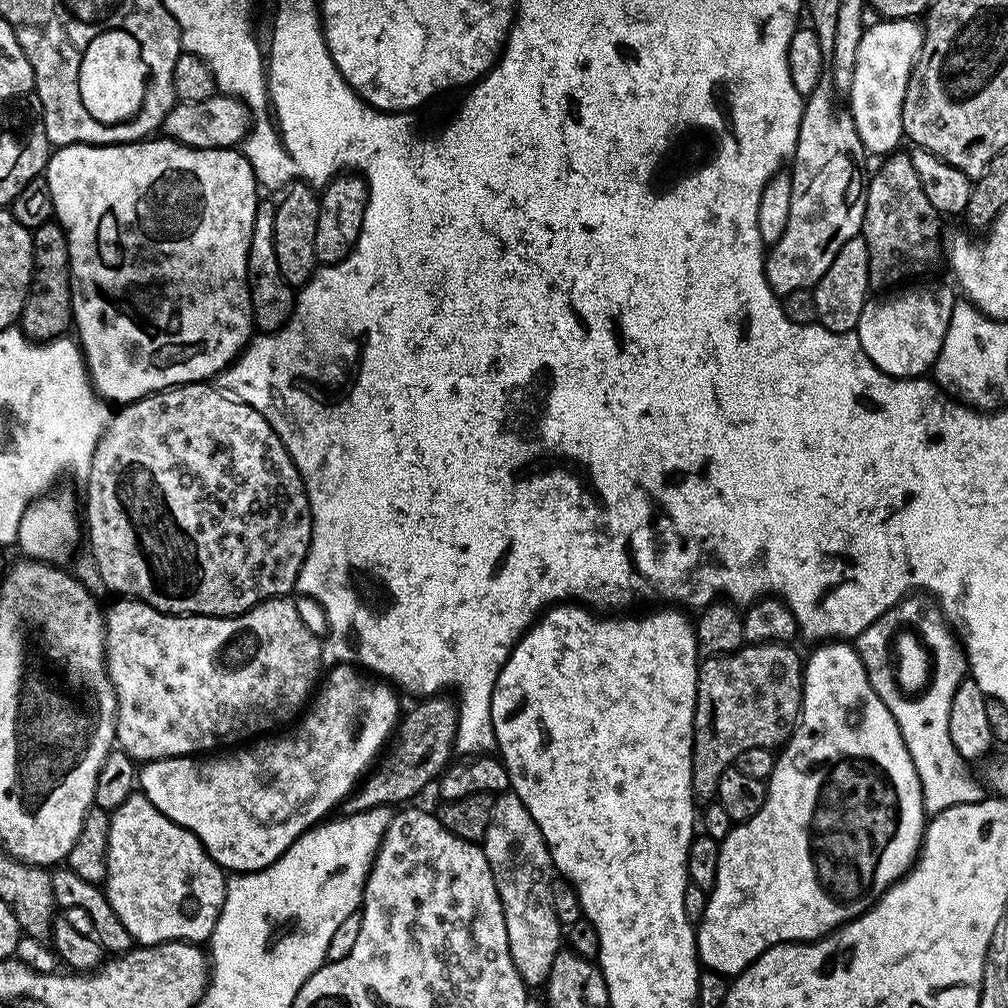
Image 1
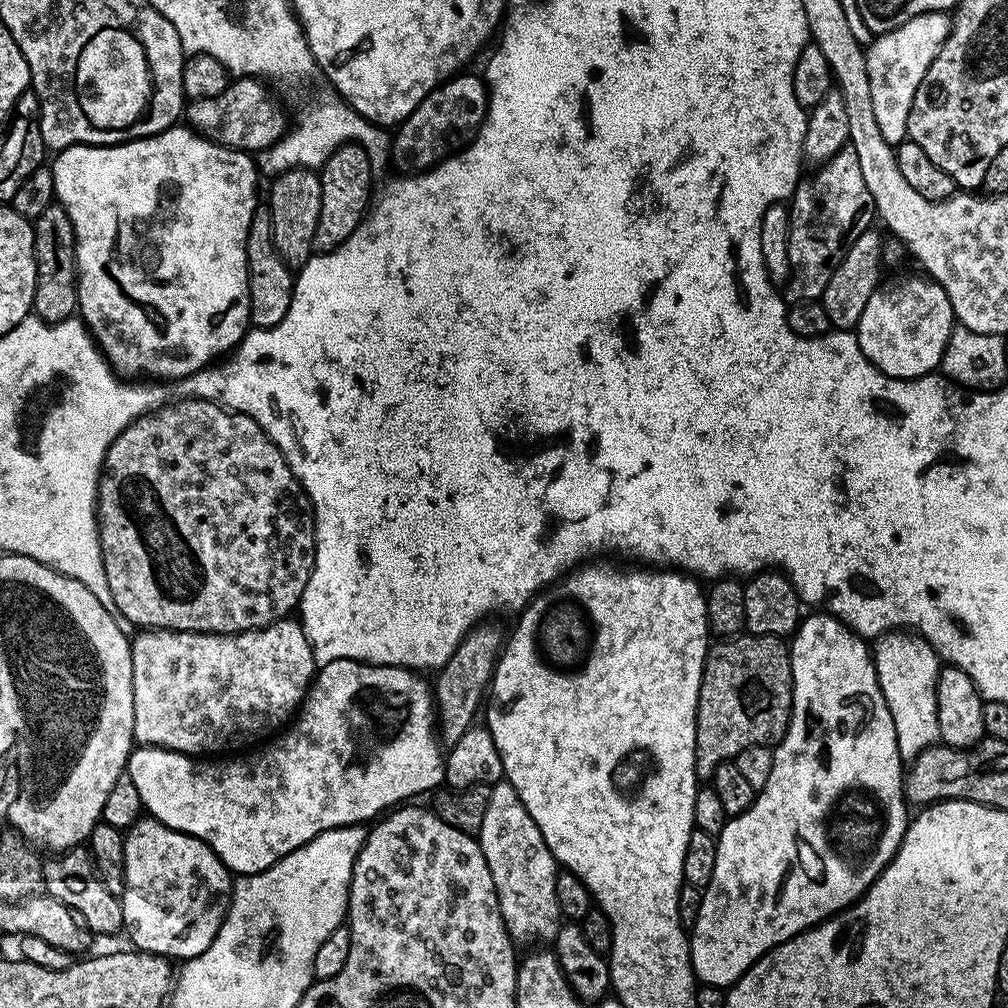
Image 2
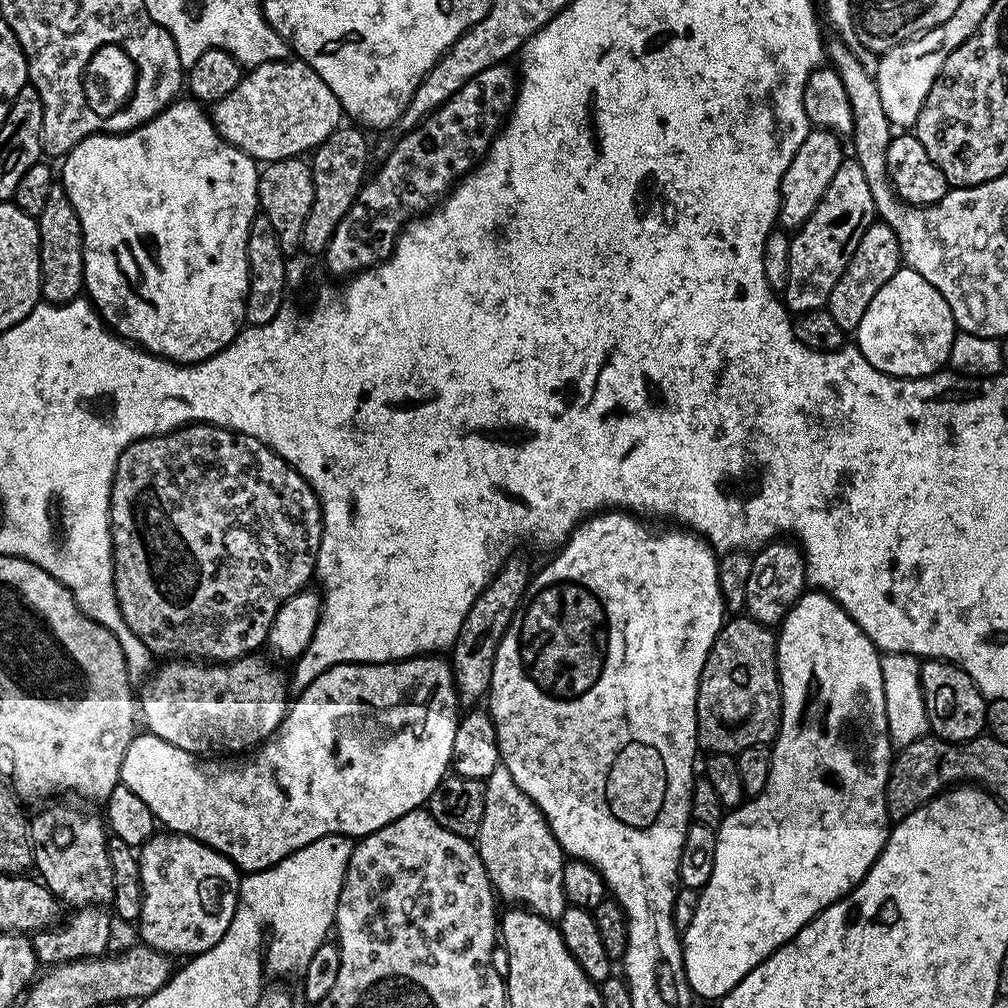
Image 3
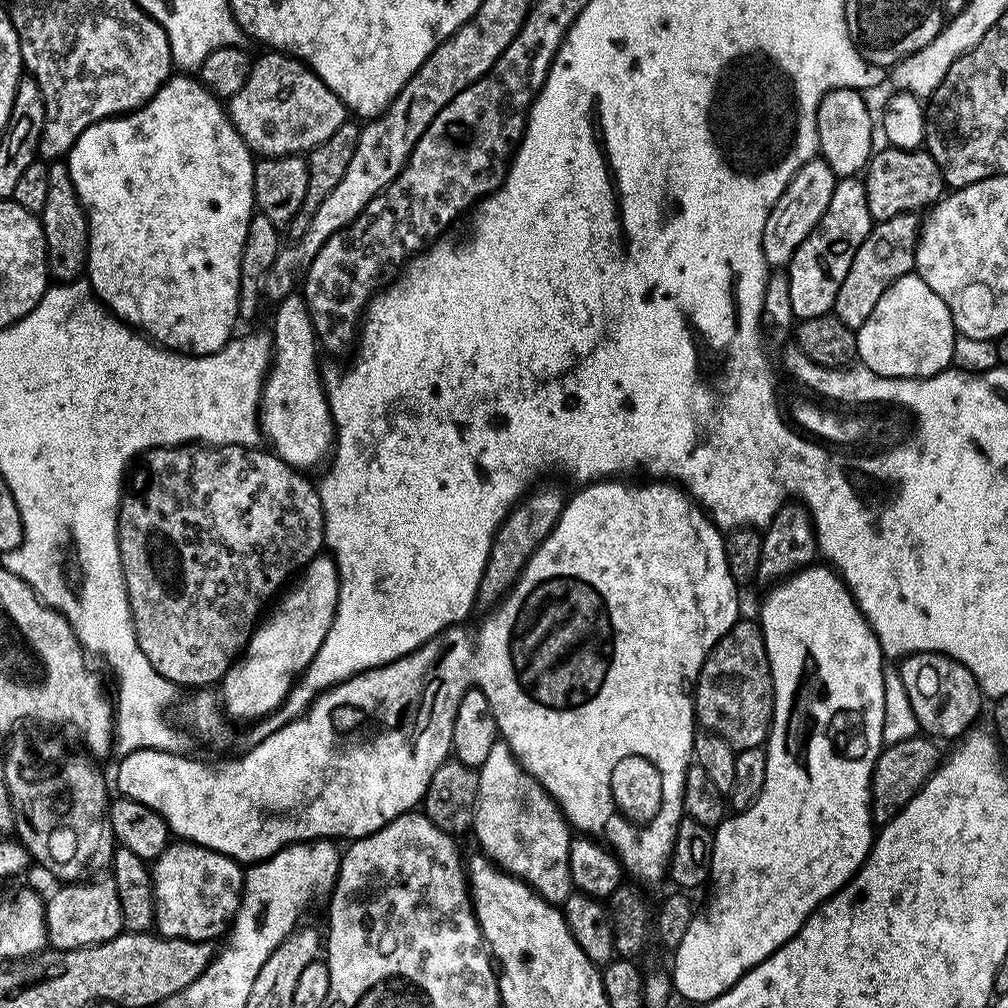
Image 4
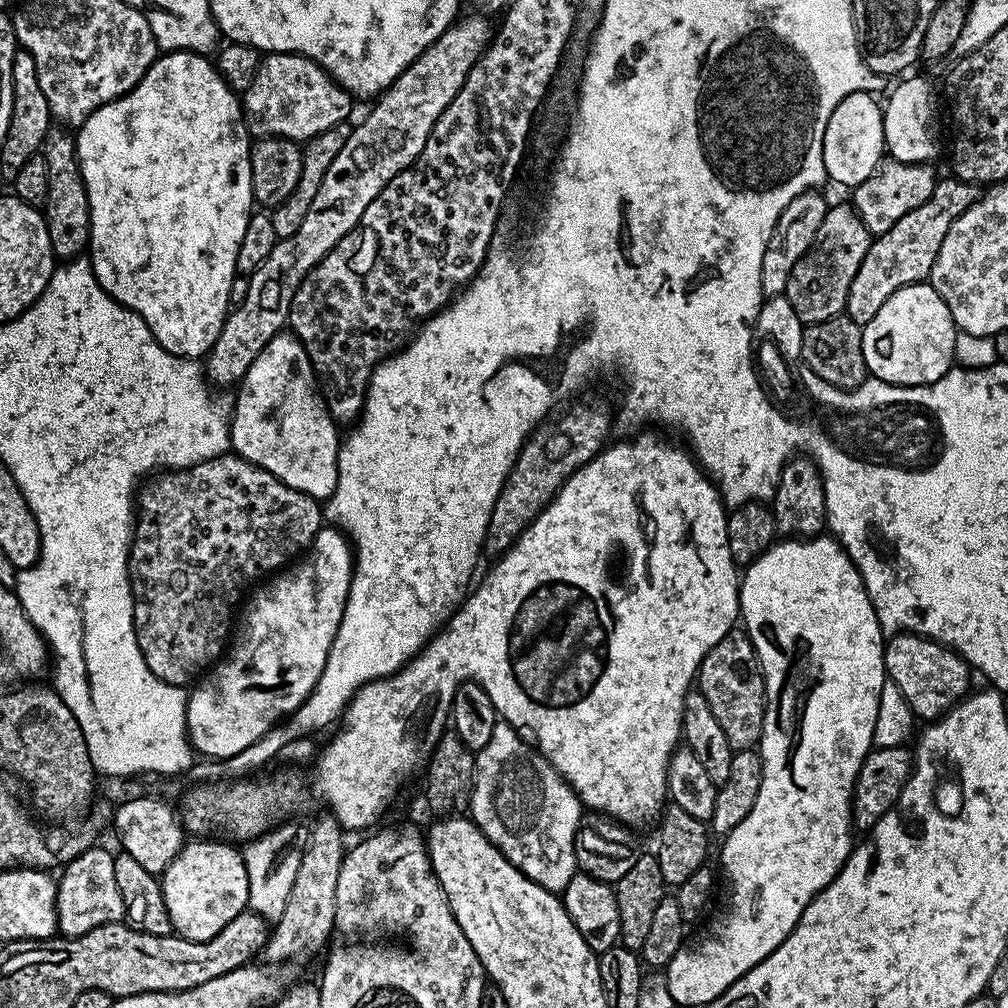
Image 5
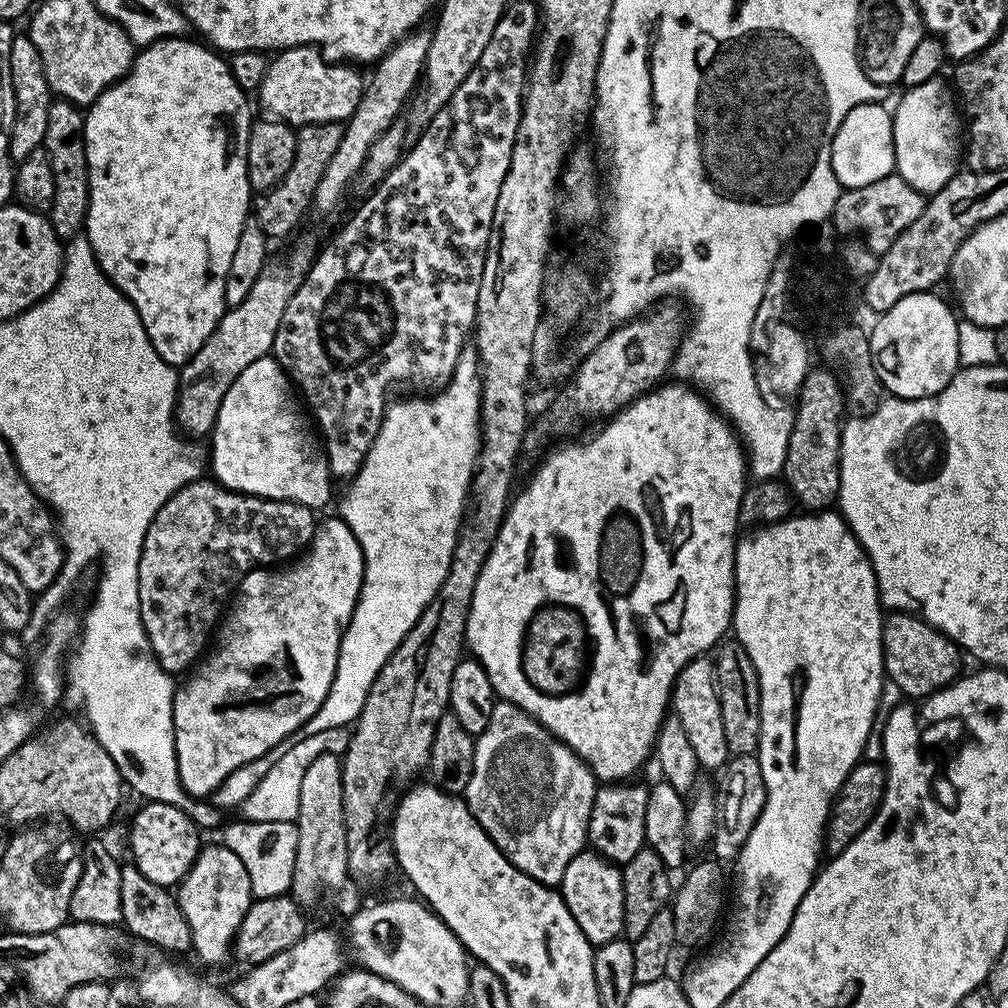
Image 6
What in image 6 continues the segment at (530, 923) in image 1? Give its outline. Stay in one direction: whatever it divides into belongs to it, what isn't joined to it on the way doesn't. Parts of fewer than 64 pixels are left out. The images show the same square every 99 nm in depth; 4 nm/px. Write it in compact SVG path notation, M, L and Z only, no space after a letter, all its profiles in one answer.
M497 699L494 714L490 714L490 726L475 737L475 742L474 774L462 794L468 811L515 868L539 884L560 885L566 866L586 848L588 819L598 787L595 774L550 729L542 727L509 700Z

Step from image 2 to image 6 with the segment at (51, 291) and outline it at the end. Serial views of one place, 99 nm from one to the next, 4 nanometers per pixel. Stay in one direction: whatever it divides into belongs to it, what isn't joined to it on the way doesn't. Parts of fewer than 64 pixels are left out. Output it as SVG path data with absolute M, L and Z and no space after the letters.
M53 99L50 115L46 122L46 138L43 147L50 158L50 166L54 170L54 206L46 213L52 223L54 234L61 242L67 242L73 236L79 236L85 231L88 222L88 203L90 202L90 178L86 162L86 142L84 141L84 117L81 105L72 104L69 100Z

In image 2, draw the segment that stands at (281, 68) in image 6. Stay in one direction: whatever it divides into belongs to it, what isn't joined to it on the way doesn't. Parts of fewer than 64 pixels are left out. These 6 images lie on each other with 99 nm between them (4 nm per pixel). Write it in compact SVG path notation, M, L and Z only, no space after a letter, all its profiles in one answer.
M236 78L215 98L188 100L187 127L224 148L236 148L249 154L266 152L282 139L290 127L290 120L284 117L283 106L268 93L268 88L267 83L256 78Z

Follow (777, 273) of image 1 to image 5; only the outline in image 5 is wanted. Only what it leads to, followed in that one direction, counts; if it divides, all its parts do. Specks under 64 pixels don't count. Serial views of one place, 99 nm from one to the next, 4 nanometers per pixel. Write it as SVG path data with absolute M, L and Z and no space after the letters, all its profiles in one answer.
M833 203L822 226L818 226L818 234L810 250L806 250L806 254L798 258L798 266L790 270L790 282L786 282L783 295L790 306L794 306L794 314L798 314L805 326L826 322L826 318L834 318L844 312L846 298L850 294L850 282L854 282L854 274L858 274L862 258L866 258L869 243L870 233L851 203Z

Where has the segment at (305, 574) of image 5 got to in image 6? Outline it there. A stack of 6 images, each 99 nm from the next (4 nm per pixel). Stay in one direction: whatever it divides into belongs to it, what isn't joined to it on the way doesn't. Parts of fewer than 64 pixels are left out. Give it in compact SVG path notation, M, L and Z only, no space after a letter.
M332 514L329 520L321 519L317 523L312 541L291 562L285 563L283 566L253 568L251 572L245 574L242 582L235 590L234 599L226 612L226 618L221 619L215 629L214 643L207 649L203 659L187 673L186 679L188 681L175 689L172 730L176 743L177 770L180 775L181 786L184 787L184 791L190 797L211 797L212 792L228 775L234 773L234 770L238 770L244 764L254 762L255 759L262 758L268 750L278 745L278 742L282 739L299 732L303 724L320 709L326 694L330 690L330 682L334 682L338 650L344 637L344 631L347 630L350 618L354 614L354 606L360 596L360 583L363 580L364 555L362 554L362 546L358 546L358 538L354 538L354 530L350 530L350 526L346 526L346 522L336 514Z

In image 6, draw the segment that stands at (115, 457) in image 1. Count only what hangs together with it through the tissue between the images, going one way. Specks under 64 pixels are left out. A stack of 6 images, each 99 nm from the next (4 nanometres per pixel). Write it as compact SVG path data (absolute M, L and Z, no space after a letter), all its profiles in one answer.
M201 478L193 481L192 484L183 485L158 509L156 516L149 523L146 538L142 542L141 560L138 562L138 602L148 644L156 655L156 661L163 666L165 672L169 674L187 673L205 655L206 649L213 639L214 629L217 627L230 597L235 593L247 572L251 572L253 568L276 566L281 562L291 561L293 557L307 548L312 541L312 535L318 523L317 517L312 516L315 516L313 509L301 504L295 504L289 500L267 500L261 496L247 496L245 492L232 492L229 488L224 488L221 484L216 483L212 478Z

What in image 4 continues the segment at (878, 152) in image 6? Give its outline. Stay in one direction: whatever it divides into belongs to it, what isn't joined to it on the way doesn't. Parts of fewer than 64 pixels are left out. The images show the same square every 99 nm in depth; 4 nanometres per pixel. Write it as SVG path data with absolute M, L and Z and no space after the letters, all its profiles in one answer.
M835 88L823 96L818 108L819 151L837 177L843 178L861 173L868 165L873 152L872 148L872 116L868 110L863 93L855 88Z

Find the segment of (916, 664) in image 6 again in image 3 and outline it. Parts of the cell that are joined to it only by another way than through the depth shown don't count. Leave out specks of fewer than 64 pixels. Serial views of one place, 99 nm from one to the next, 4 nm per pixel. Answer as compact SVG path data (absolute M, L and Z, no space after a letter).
M925 659L920 665L920 689L926 706L926 718L931 735L941 736L943 740L962 742L973 740L985 731L986 697L978 690L974 678L970 678L970 674L966 674L966 670L962 670L957 664L952 664L948 660Z

